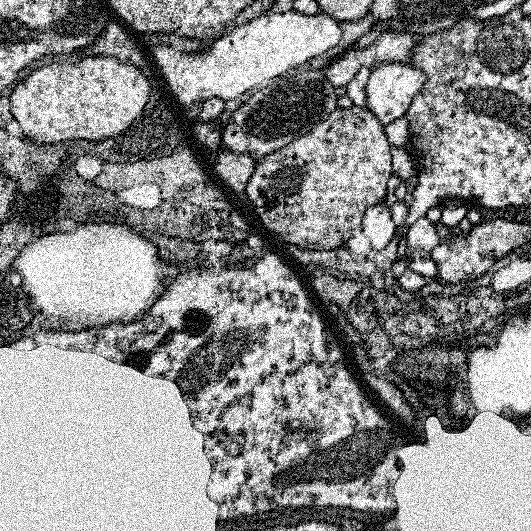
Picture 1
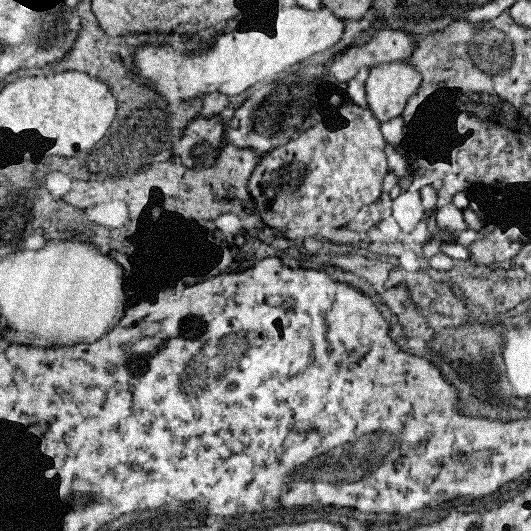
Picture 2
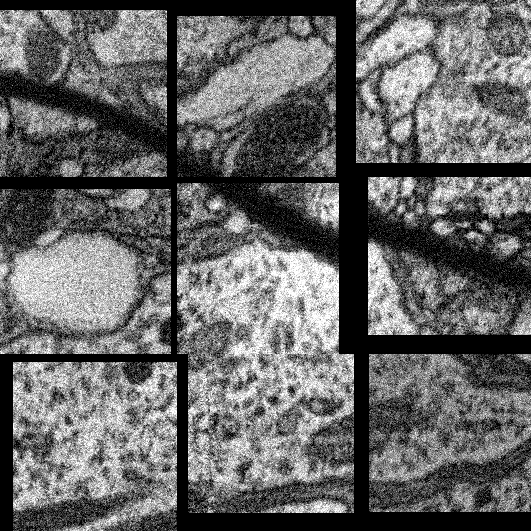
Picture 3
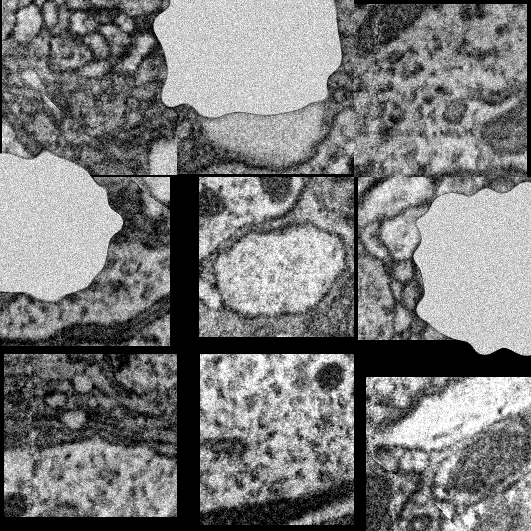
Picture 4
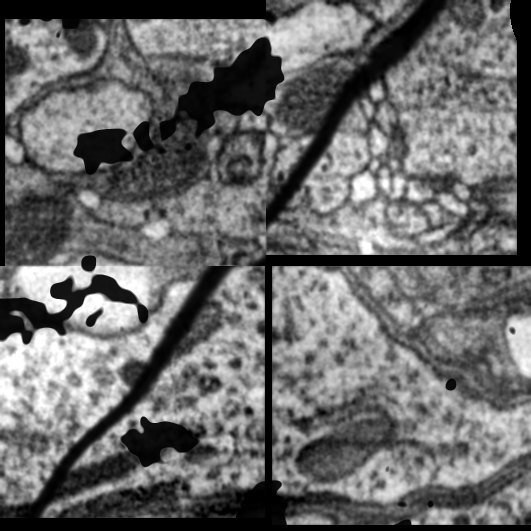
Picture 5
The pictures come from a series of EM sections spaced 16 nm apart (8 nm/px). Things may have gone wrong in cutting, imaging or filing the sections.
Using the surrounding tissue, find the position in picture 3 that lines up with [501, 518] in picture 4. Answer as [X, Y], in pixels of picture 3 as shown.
[293, 194]

